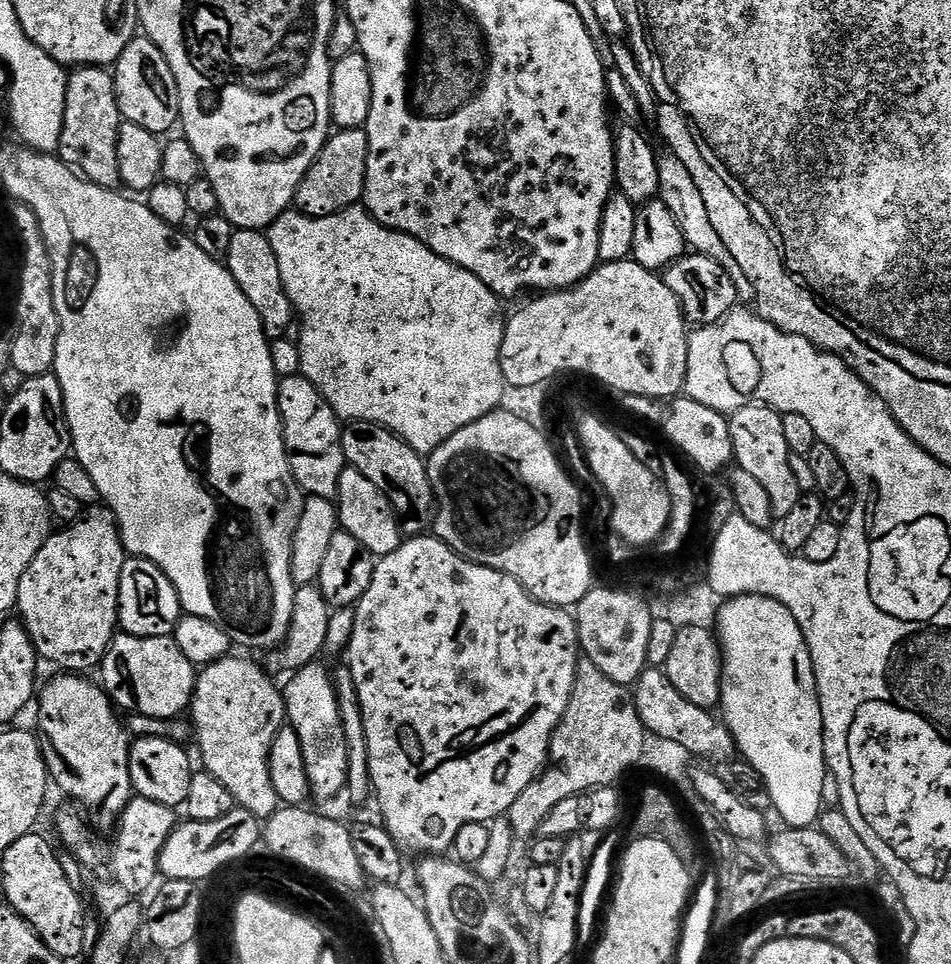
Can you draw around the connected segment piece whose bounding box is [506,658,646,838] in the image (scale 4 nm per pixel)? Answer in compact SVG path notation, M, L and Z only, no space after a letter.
M587 658L577 659L576 681L572 687L570 702L562 714L559 726L552 732L552 743L548 745L548 755L551 763L556 763L556 769L549 774L548 781L544 784L544 793L541 794L537 804L532 804L533 793L526 791L516 799L514 806L508 808L506 815L513 828L514 836L516 838L535 837L540 831L542 822L546 821L550 812L564 799L587 792L589 789L615 785L616 779L623 772L628 772L635 764L641 763L645 739L644 723L636 713L636 705L632 702L632 692L623 684L610 682L610 678L606 678L606 674L602 674L602 670L594 666L594 662L590 662Z

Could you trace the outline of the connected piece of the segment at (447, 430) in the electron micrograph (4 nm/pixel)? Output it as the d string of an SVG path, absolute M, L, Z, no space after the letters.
M363 206L347 208L338 214L330 214L326 218L312 218L311 216L303 216L301 212L289 210L283 212L283 214L267 228L266 235L270 246L274 250L274 258L278 258L278 274L282 274L282 286L290 298L295 315L298 317L298 328L300 324L300 338L298 337L301 356L300 372L315 386L318 390L318 394L322 394L322 398L326 398L326 402L330 402L330 406L336 411L336 415L340 417L341 421L377 424L386 430L390 430L398 438L402 438L402 442L409 444L416 452L431 454L434 450L438 450L438 446L442 446L442 442L446 442L446 438L458 434L458 430L470 426L470 422L478 422L478 418L482 418L486 414L497 411L497 409L501 407L500 399L503 398L504 392L506 393L504 375L502 374L502 366L500 365L500 351L502 350L502 338L504 337L504 325L506 323L505 317L503 315L500 317L500 304L502 304L502 300L501 297L493 294L478 278L474 278L474 274L470 274L466 269L462 266L458 266L454 262L450 262L446 258L434 254L434 250L430 250L425 244L418 242L418 238L414 238L410 234L399 232L393 228L387 228L384 224L378 223L378 221L368 213L367 208Z

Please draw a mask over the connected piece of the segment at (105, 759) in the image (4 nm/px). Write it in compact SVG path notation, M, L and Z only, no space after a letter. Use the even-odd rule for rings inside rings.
M58 674L38 694L40 714L38 738L44 750L49 777L53 783L68 796L82 805L94 810L101 808L96 814L96 824L102 830L111 831L123 815L126 805L134 795L132 779L129 774L130 736L116 716L115 705L100 687L86 681L85 677L76 674Z

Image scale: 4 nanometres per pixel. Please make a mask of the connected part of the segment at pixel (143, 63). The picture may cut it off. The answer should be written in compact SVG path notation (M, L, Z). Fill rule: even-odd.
M137 35L122 50L120 59L114 65L114 79L116 82L116 105L120 107L121 117L134 126L142 126L142 130L150 130L157 138L163 137L172 127L180 124L180 95L178 86L174 82L174 74L158 46L147 36Z

